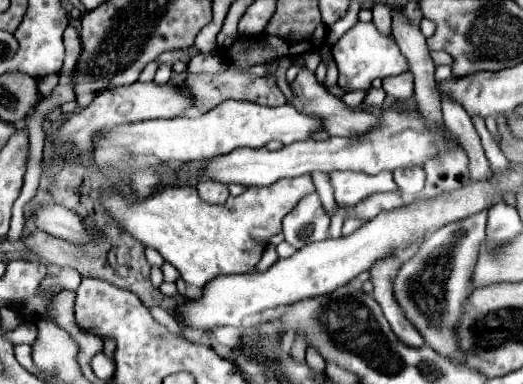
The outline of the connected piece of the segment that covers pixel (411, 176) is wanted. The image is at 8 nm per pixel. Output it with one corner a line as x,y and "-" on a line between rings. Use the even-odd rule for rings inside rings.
423,168
399,170
399,172
393,172
393,176
395,176
395,184
399,186
399,192
403,196
415,196
425,186
425,172
423,172

